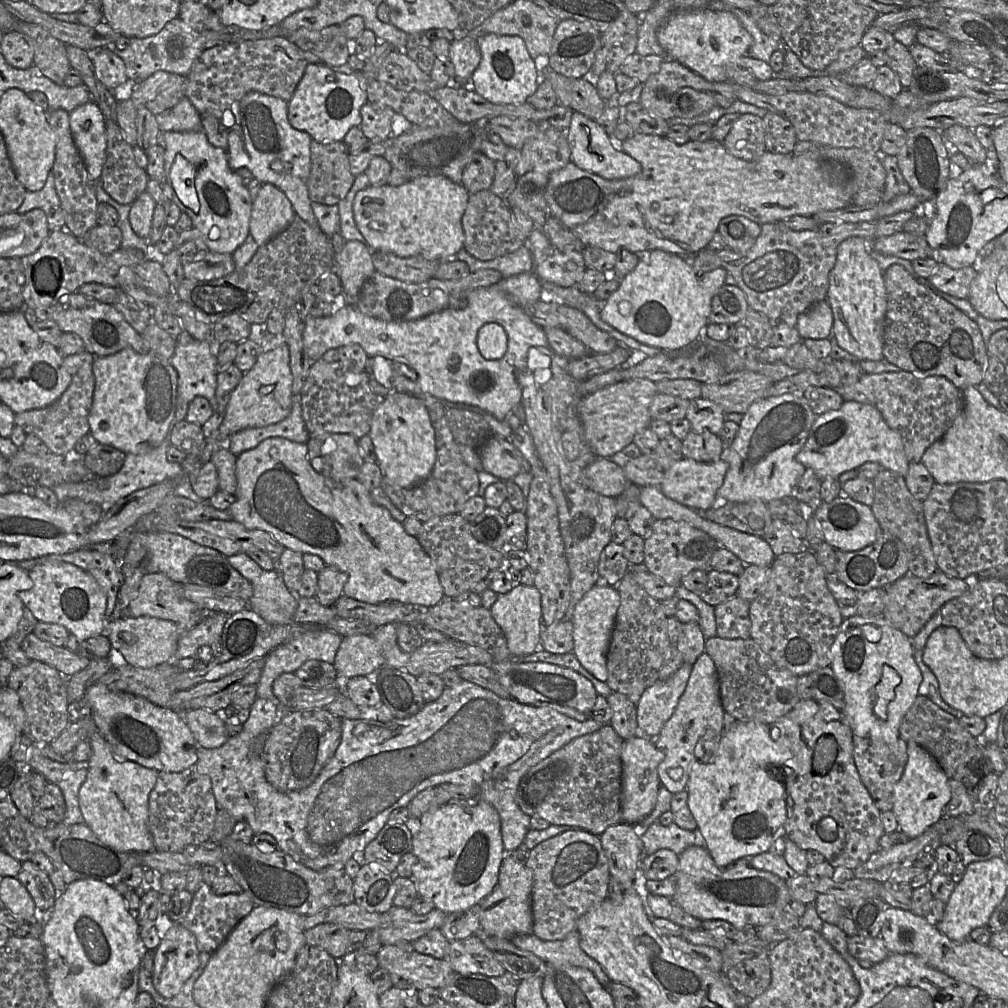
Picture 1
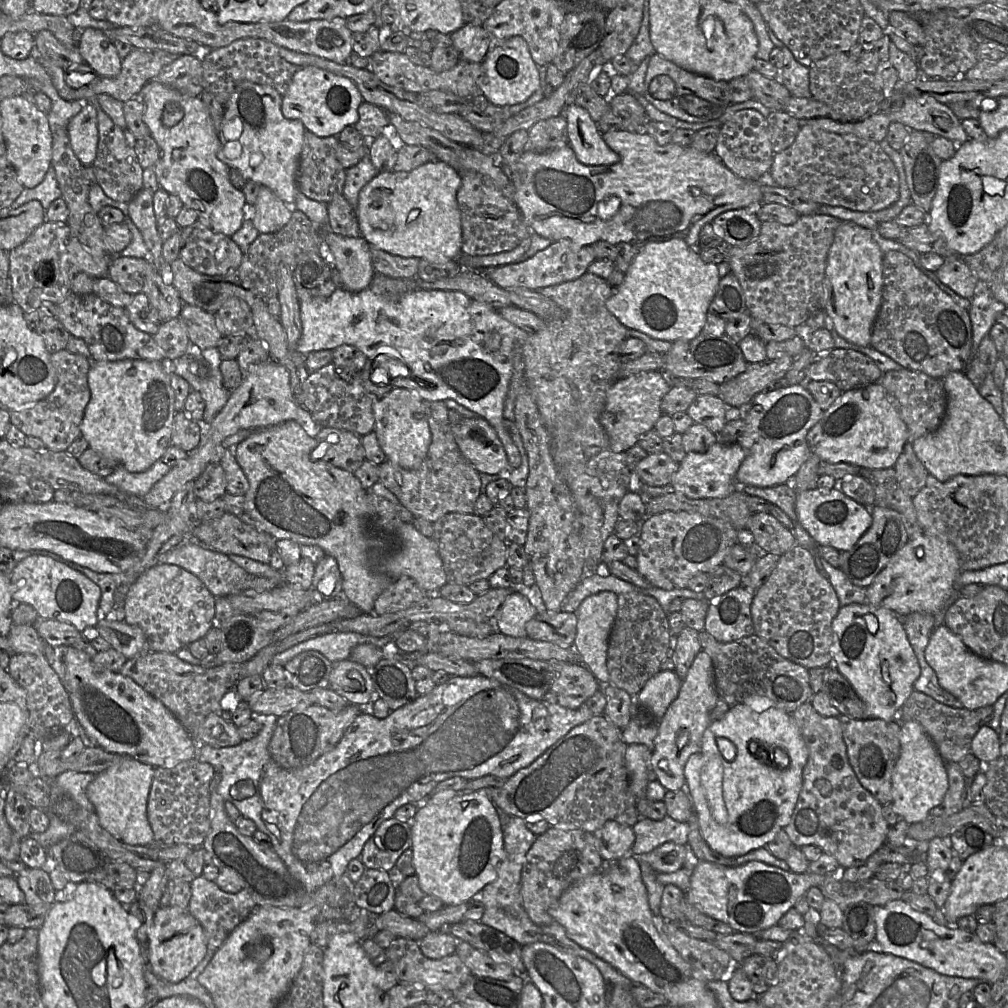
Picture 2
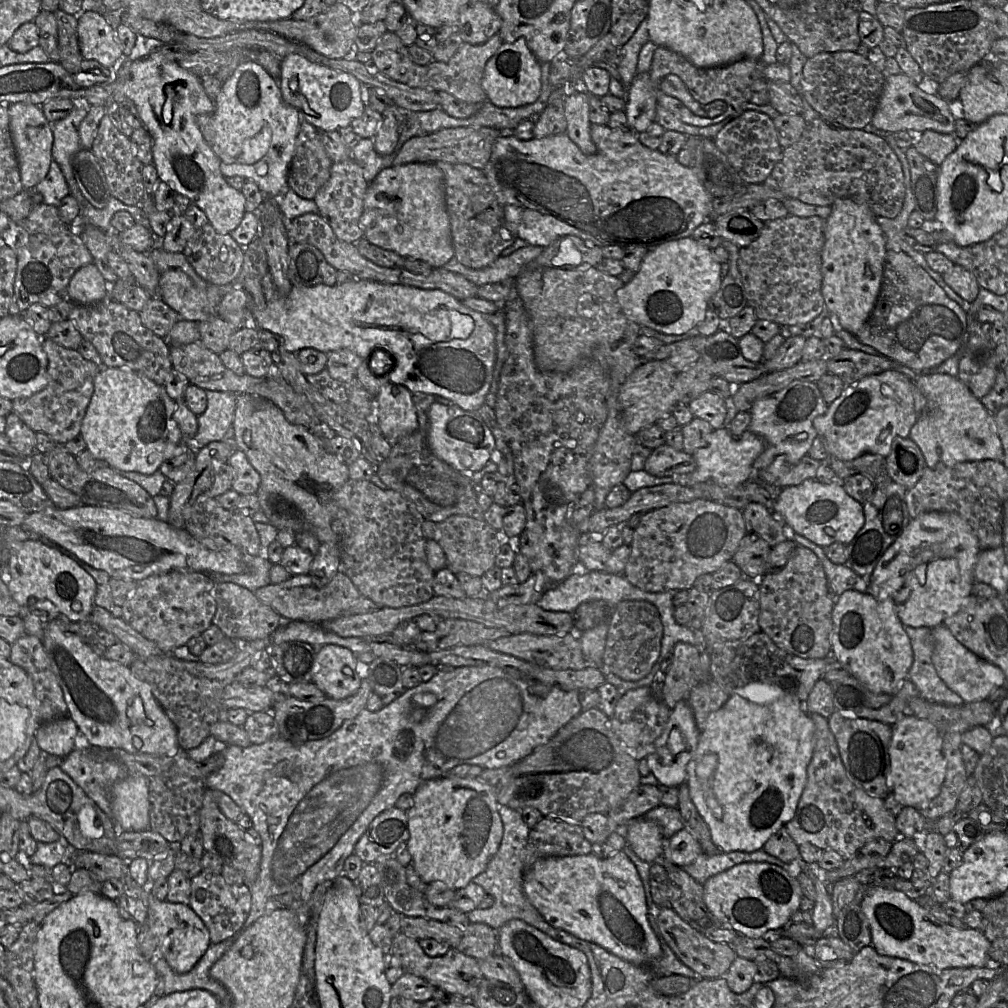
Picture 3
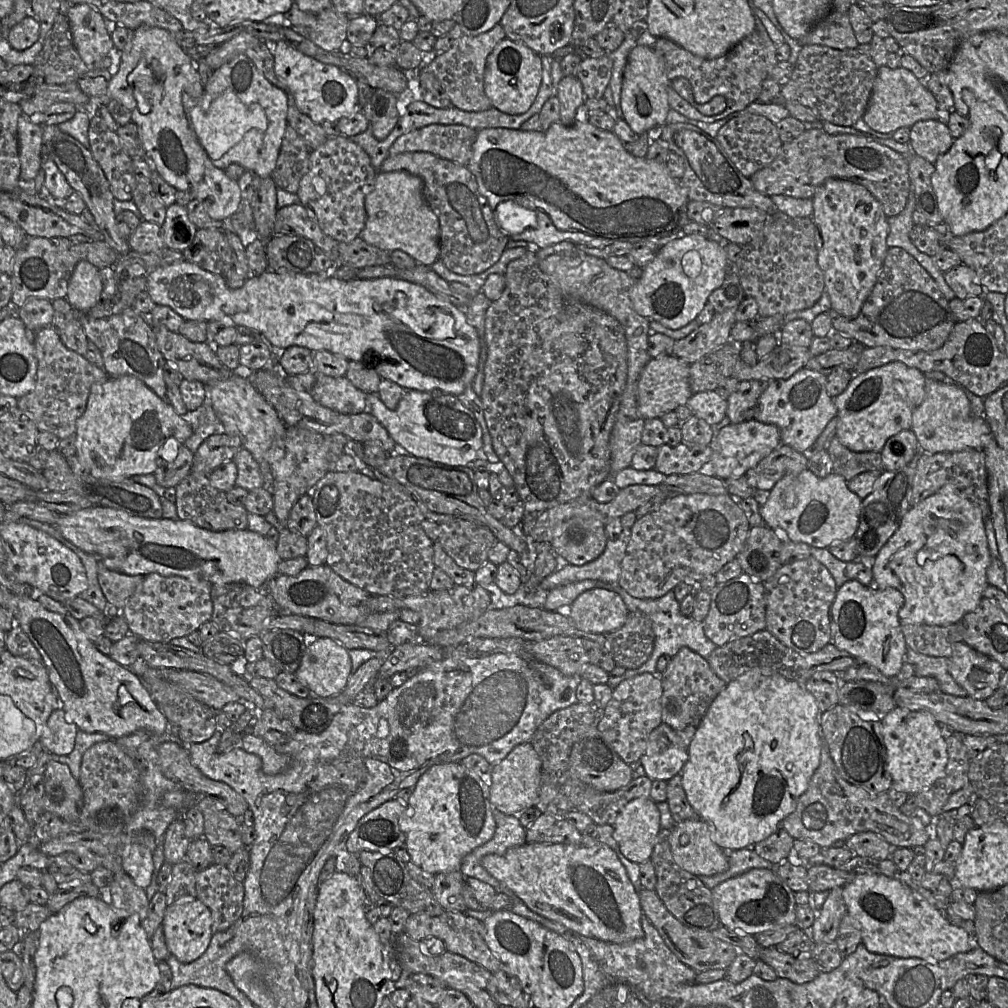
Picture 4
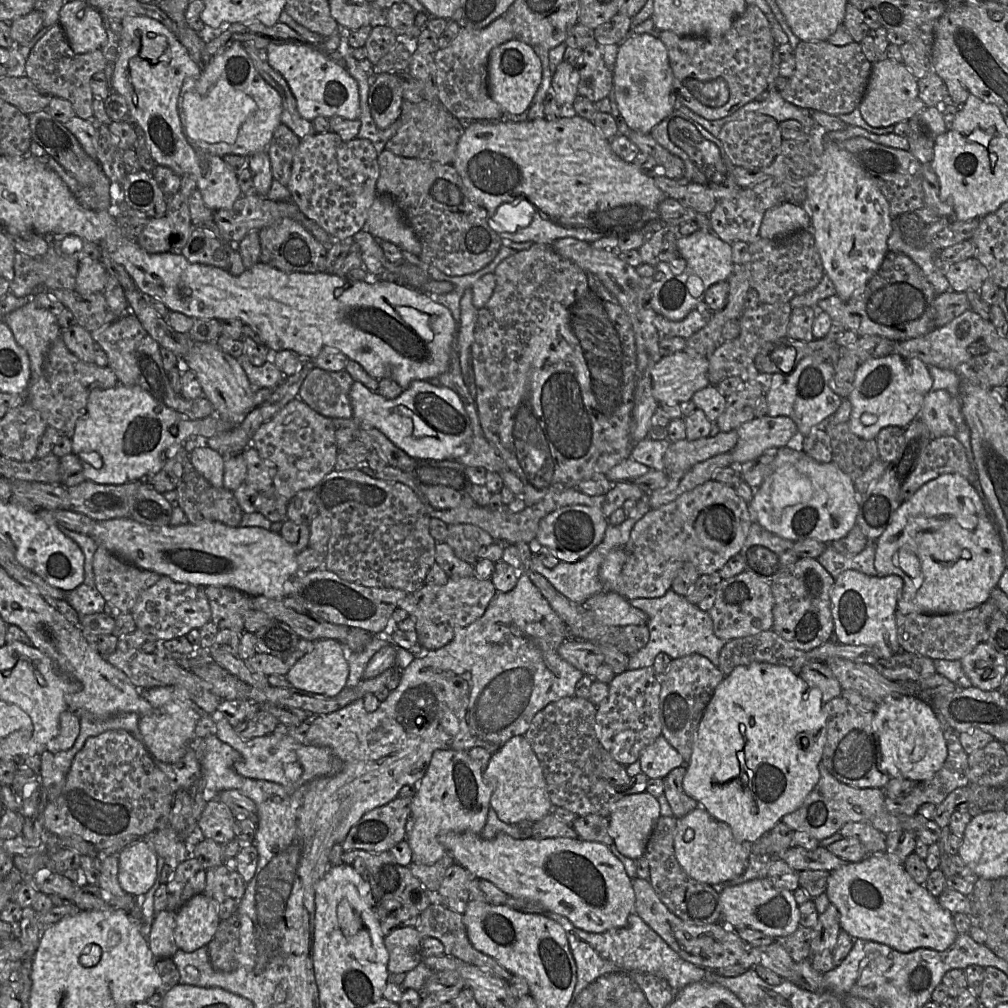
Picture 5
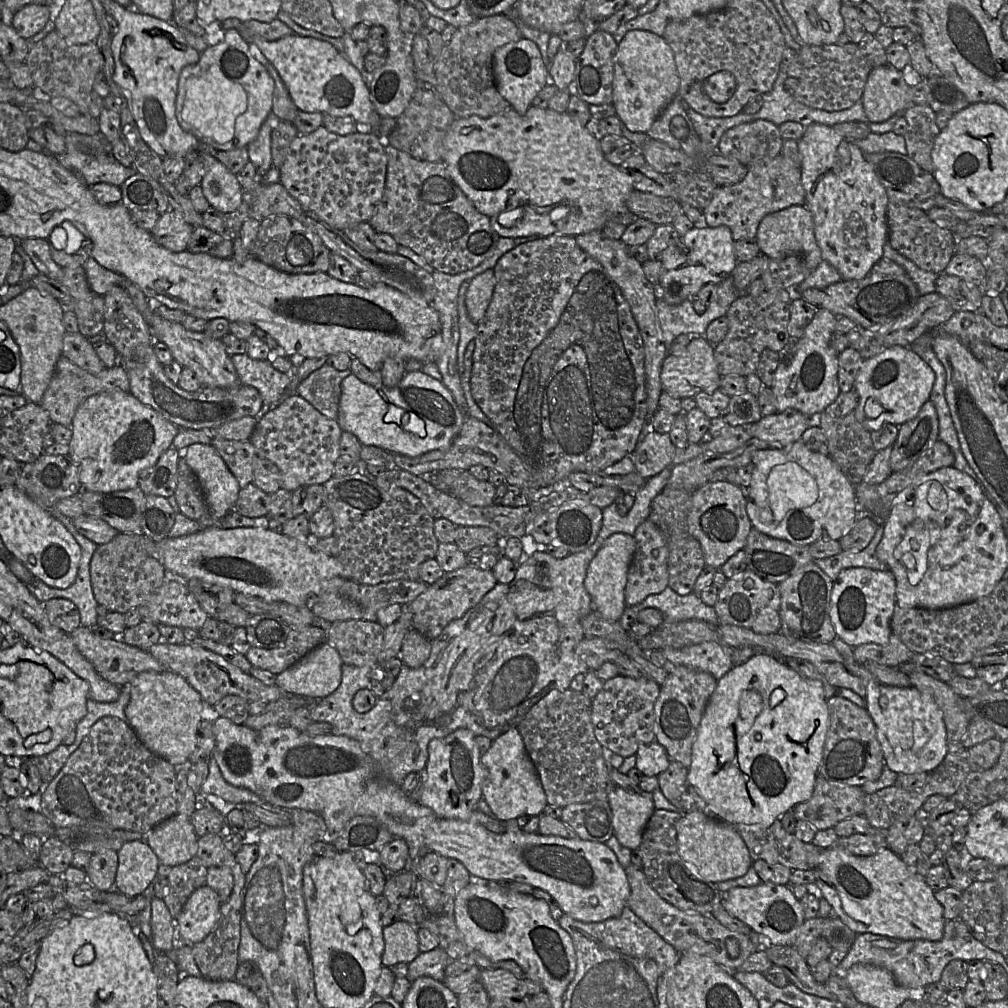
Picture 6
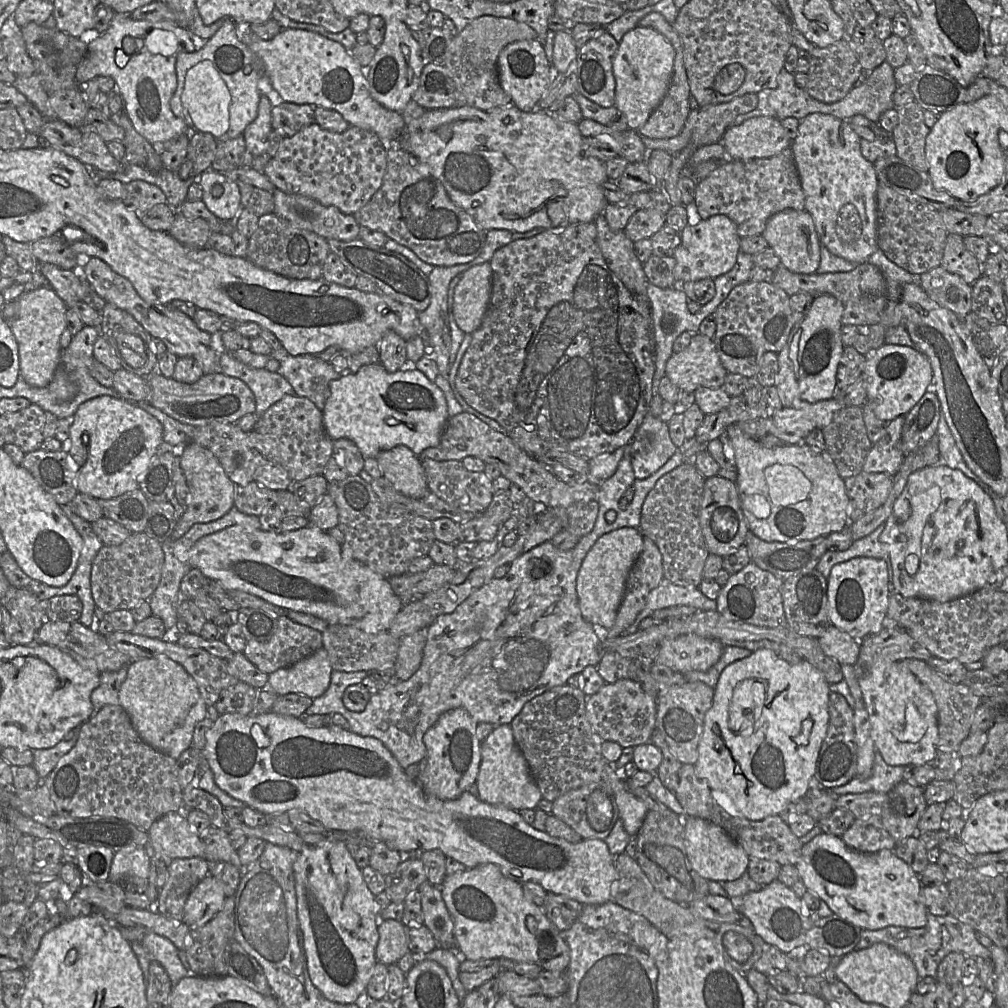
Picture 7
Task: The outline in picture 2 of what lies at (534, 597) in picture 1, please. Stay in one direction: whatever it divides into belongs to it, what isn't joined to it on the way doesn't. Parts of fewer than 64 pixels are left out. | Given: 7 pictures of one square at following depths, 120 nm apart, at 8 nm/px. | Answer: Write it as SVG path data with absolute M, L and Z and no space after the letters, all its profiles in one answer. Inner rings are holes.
M513 591L494 616L496 630L511 637L527 637L526 624L537 614L537 608L525 594Z

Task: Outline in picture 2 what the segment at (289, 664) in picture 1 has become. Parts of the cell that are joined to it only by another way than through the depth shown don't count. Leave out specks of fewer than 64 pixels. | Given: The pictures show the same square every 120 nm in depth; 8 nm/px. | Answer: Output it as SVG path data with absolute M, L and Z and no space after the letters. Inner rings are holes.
M330 631L317 635L273 656L270 664L284 666L288 661L305 651L317 651L331 663L349 659L352 649L359 644L384 647L393 637L373 637L355 632Z

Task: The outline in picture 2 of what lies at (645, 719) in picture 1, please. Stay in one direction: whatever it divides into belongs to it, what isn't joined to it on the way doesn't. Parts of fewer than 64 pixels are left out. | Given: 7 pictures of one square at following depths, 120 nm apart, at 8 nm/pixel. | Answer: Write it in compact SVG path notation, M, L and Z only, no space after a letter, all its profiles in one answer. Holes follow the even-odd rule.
M674 670L659 671L646 682L635 700L639 707L660 721L677 698L682 682Z

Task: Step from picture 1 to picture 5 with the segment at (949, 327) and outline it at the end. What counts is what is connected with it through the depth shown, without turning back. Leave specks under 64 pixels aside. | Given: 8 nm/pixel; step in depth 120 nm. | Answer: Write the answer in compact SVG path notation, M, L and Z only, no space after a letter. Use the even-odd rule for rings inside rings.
M888 251L877 272L858 295L848 301L843 301L835 294L820 300L815 309L827 313L832 323L853 331L859 337L876 335L895 342L902 342L921 337L936 328L934 326L935 310L933 307L936 296L933 286L916 263L902 253Z

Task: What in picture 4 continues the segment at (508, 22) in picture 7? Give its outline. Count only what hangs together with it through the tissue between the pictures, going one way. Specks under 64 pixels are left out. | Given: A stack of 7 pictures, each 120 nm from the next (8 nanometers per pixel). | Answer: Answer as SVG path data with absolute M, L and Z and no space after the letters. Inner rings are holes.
M501 24L477 36L463 35L452 47L440 54L433 54L425 62L427 70L439 81L450 99L453 108L466 112L481 112L492 108L492 104L484 92L484 74L486 60L496 45L506 38Z

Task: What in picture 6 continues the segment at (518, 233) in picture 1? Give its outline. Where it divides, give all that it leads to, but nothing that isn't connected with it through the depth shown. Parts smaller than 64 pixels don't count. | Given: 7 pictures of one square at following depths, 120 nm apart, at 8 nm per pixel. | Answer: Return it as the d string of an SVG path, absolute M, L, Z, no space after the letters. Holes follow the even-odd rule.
M385 144L387 170L385 187L368 223L376 233L387 233L401 246L410 248L430 266L446 274L458 274L478 266L494 251L499 235L491 227L489 218L477 211L449 175L443 162L418 160L406 152Z

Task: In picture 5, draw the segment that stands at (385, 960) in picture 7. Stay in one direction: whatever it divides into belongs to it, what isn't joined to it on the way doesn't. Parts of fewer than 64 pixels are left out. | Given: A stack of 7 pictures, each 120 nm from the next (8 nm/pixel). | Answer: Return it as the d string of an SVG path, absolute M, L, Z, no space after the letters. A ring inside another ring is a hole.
M396 927L390 934L384 937L384 945L389 954L389 973L407 973L422 961L421 935L415 927Z

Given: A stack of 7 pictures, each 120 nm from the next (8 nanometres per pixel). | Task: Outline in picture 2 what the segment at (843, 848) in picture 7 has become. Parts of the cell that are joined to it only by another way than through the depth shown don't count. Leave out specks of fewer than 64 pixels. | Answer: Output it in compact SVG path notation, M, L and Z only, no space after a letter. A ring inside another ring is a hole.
M892 900L885 905L875 906L875 923L875 939L883 953L914 961L943 975L977 978L989 984L1005 976L1006 953L1002 953L994 944L982 942L976 933L957 926L939 925L903 900Z

